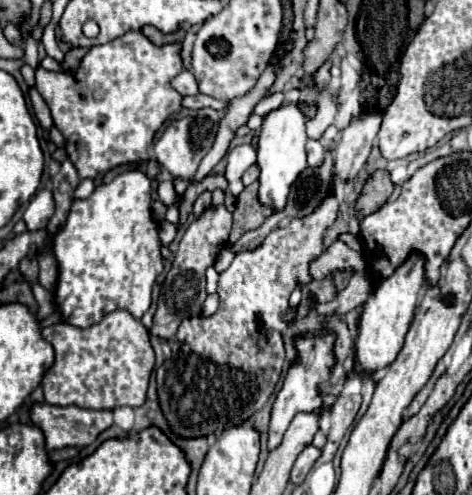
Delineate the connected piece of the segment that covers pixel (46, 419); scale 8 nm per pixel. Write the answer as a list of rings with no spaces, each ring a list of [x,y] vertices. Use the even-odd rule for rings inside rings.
[[[32,404],[30,420],[44,433],[46,450],[56,450],[56,448],[66,448],[66,446],[84,448],[92,444],[102,430],[112,426],[112,412],[110,410],[88,410],[78,406]],[[50,440],[62,440],[62,442],[50,442]]]

